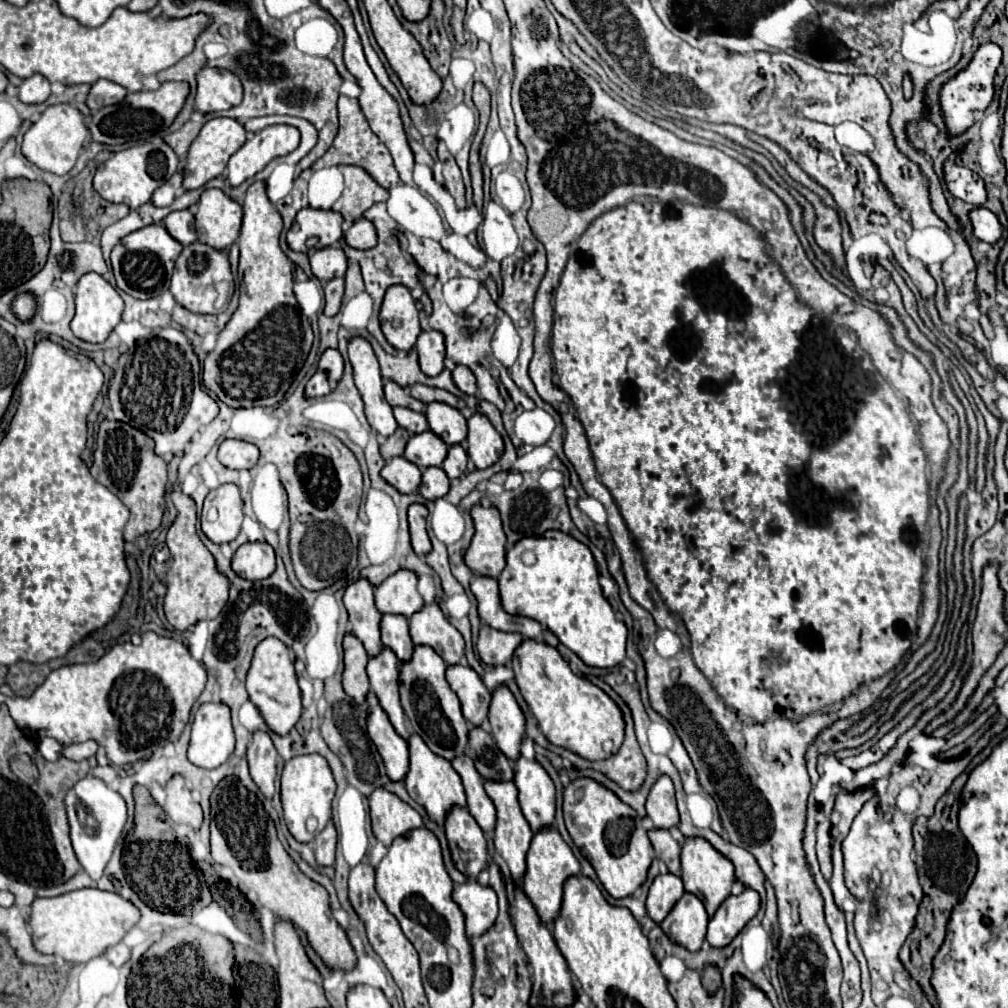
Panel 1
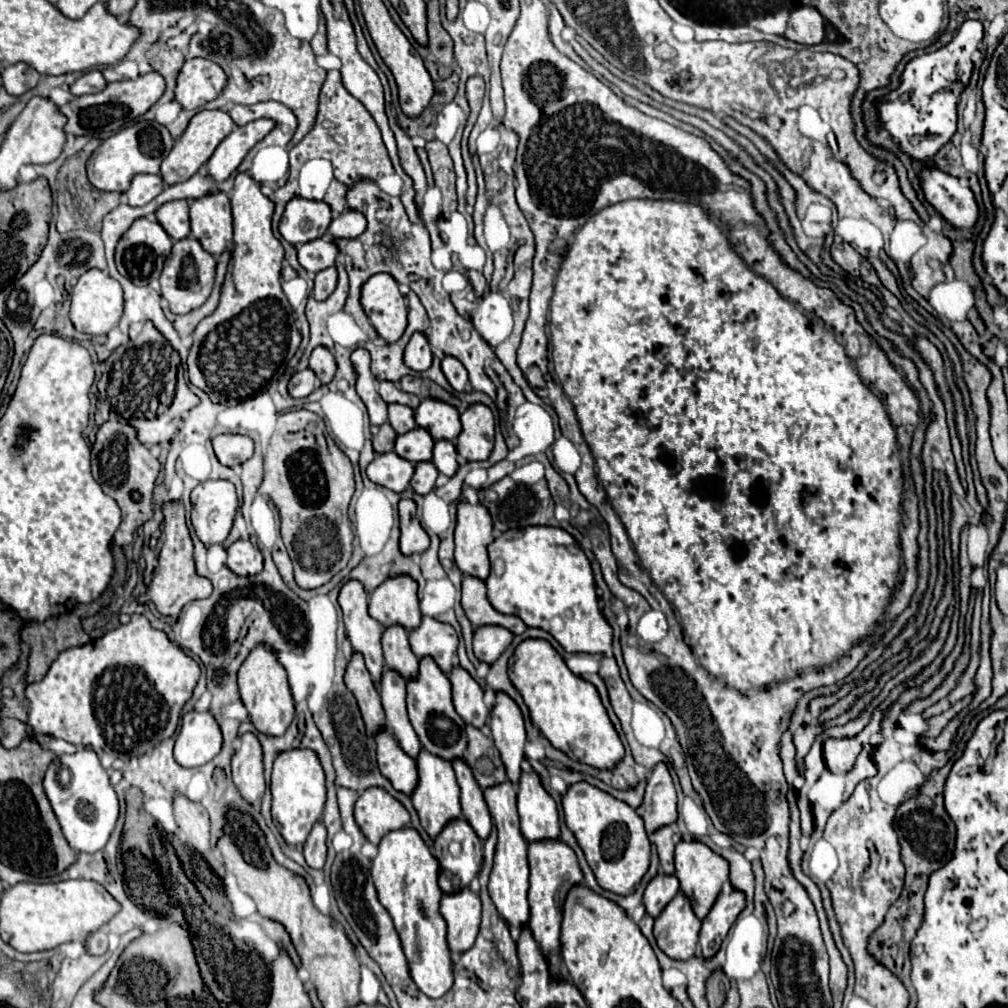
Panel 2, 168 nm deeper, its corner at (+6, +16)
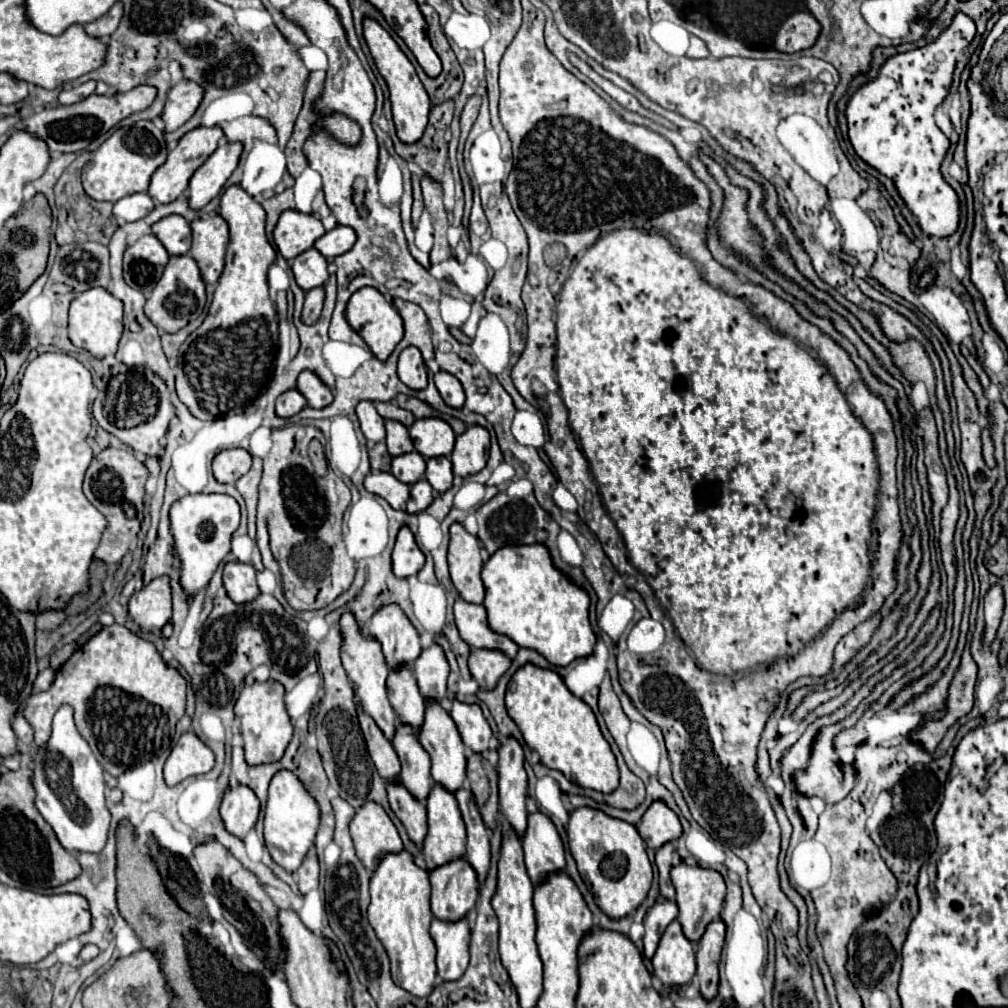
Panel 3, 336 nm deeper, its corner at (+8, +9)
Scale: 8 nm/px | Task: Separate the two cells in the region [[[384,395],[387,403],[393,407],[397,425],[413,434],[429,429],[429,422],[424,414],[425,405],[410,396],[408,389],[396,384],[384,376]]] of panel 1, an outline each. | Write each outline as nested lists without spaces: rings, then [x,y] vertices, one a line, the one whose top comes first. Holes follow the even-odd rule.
[[[385,376],[383,379],[383,384],[385,398],[387,403],[392,407],[403,406],[406,408],[411,408],[411,410],[415,410],[415,412],[424,411],[424,403],[421,403],[415,398],[412,398],[407,388],[399,386],[399,384],[396,384],[394,380],[387,379]]]
[[[395,406],[393,407],[393,415],[395,415],[397,425],[403,429],[405,428],[410,435],[419,434],[429,429],[429,422],[424,411],[415,412],[415,410],[411,410],[411,408]]]

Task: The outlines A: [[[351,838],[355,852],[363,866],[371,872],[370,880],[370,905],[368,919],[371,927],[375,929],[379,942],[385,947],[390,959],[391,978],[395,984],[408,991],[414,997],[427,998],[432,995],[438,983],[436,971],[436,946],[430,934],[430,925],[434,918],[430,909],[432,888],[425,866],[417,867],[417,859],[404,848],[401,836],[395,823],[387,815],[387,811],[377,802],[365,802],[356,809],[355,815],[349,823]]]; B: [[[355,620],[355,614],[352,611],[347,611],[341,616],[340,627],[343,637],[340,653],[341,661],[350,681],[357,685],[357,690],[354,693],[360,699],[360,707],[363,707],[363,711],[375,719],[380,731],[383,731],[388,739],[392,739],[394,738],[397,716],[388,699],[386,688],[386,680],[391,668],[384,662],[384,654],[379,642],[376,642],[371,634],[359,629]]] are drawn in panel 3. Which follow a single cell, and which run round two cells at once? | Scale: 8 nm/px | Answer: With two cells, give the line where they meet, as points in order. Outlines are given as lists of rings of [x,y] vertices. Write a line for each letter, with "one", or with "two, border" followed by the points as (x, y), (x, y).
A: two, border (404, 848), (388, 853), (371, 873)
B: one

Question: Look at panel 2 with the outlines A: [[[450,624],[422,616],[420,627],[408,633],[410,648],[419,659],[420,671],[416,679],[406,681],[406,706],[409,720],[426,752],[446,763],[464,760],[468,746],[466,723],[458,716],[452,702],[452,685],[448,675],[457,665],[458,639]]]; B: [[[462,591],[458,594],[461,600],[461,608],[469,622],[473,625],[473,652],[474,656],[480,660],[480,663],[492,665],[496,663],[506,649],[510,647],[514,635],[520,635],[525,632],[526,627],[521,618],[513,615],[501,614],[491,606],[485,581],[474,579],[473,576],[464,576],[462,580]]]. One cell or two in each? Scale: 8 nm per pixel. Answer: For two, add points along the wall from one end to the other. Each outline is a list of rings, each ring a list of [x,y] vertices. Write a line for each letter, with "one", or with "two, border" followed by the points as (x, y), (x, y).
A: two, border (419, 660), (421, 658), (430, 658), (447, 675)
B: two, border (475, 628), (485, 625), (497, 625), (504, 627), (513, 635)

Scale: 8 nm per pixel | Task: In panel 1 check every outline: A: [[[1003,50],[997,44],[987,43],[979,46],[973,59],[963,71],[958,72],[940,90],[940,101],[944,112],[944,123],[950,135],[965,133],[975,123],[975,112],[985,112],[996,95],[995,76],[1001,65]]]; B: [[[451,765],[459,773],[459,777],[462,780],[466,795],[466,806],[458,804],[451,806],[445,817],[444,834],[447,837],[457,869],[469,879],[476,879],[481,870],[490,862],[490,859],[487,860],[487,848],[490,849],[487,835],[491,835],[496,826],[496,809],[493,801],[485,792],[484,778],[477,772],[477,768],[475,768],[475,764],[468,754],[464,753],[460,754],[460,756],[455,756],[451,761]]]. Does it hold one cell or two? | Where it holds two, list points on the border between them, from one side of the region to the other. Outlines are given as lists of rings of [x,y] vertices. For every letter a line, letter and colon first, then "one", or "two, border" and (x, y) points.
A: one
B: two, border (466, 806), (478, 826), (487, 834)

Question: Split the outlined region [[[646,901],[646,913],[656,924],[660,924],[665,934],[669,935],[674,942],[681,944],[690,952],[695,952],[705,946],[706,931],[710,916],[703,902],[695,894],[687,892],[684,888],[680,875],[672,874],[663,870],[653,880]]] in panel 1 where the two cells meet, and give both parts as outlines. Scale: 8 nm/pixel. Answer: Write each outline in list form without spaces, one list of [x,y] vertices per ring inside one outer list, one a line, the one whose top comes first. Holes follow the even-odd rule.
[[[663,870],[653,880],[648,895],[644,896],[647,915],[660,924],[685,891],[680,875]]]
[[[685,891],[660,926],[674,942],[695,952],[705,946],[709,918],[700,898]]]

